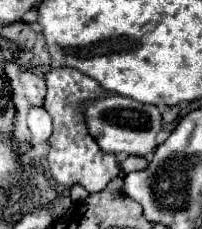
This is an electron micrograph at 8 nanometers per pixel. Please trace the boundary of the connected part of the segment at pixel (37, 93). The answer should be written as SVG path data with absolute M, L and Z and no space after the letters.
M23 70L19 74L19 78L21 78L21 84L25 88L25 94L27 94L29 102L33 106L41 106L43 104L43 96L45 96L45 80L43 80L43 76L33 74L29 70Z

